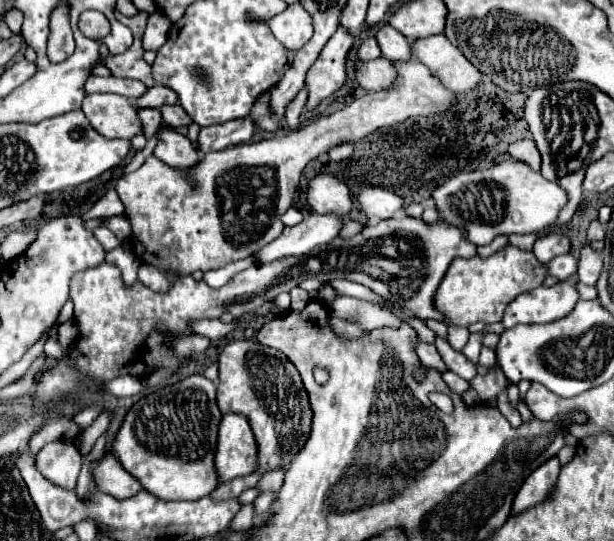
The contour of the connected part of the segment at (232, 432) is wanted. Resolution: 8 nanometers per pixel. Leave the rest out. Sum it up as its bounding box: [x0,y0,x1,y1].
[215,415,259,481]

